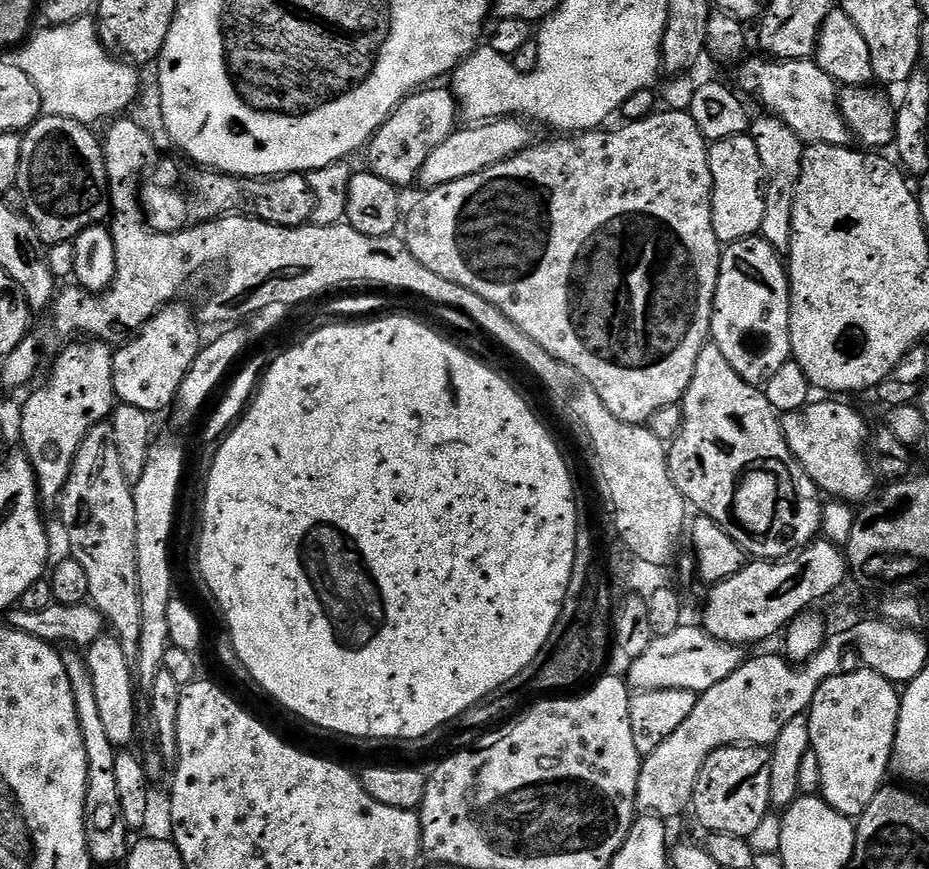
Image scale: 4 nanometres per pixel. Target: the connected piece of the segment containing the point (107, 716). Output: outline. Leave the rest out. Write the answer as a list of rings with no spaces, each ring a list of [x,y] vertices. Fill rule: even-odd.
[[[115,634],[99,636],[86,650],[86,659],[90,666],[90,678],[94,678],[94,695],[98,701],[98,711],[110,742],[118,750],[129,747],[136,736],[136,692],[138,684],[134,679],[133,661],[126,658],[122,642]]]

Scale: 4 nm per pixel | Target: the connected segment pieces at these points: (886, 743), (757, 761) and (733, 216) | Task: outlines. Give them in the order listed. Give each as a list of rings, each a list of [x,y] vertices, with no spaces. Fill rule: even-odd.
[[[863,666],[857,669],[857,672],[841,670],[836,676],[830,676],[822,682],[806,711],[810,726],[811,751],[818,754],[818,767],[822,769],[819,795],[831,808],[838,810],[838,814],[849,818],[859,818],[863,814],[866,806],[870,806],[874,794],[878,794],[878,790],[885,787],[887,780],[884,779],[890,776],[901,697],[897,685],[882,678],[882,674],[871,672]]]
[[[733,744],[731,747],[718,748],[705,760],[700,773],[697,774],[697,784],[694,786],[691,811],[696,811],[696,820],[704,827],[705,833],[738,834],[752,836],[762,818],[770,814],[770,758],[771,751],[767,747],[745,746]]]
[[[751,135],[735,136],[715,141],[709,147],[712,175],[712,225],[721,245],[727,246],[757,235],[762,226],[764,201],[764,167],[758,158],[758,146]]]

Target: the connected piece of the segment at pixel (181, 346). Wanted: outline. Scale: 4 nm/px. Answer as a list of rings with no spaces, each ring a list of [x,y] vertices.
[[[173,302],[151,316],[143,328],[112,354],[114,390],[121,404],[138,406],[150,414],[164,412],[176,403],[176,395],[202,347],[197,317],[184,302]]]

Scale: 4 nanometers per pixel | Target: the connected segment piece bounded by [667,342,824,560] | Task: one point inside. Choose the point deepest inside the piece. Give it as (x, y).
(730, 460)

